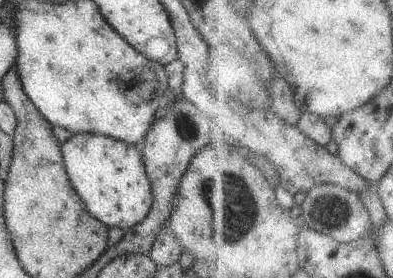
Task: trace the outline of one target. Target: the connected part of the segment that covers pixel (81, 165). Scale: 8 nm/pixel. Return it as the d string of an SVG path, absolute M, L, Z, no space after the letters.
M81 133L61 144L61 153L73 189L95 219L108 228L128 230L147 217L153 191L139 146L97 133Z

